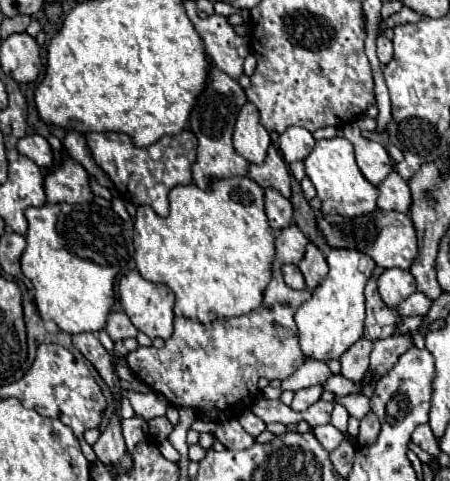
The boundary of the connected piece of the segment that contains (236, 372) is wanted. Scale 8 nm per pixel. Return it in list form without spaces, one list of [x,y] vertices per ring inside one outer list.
[[[292,223],[278,231],[276,237],[276,259],[272,269],[272,281],[264,291],[264,303],[242,317],[216,321],[212,325],[192,323],[184,317],[174,319],[174,333],[162,349],[138,347],[126,355],[132,373],[154,391],[162,393],[176,407],[194,407],[200,411],[204,421],[226,421],[240,417],[246,411],[246,403],[258,397],[258,379],[280,379],[290,377],[302,363],[294,313],[312,297],[308,289],[296,291],[284,283],[280,267],[284,263],[300,263],[306,253],[308,239]]]

